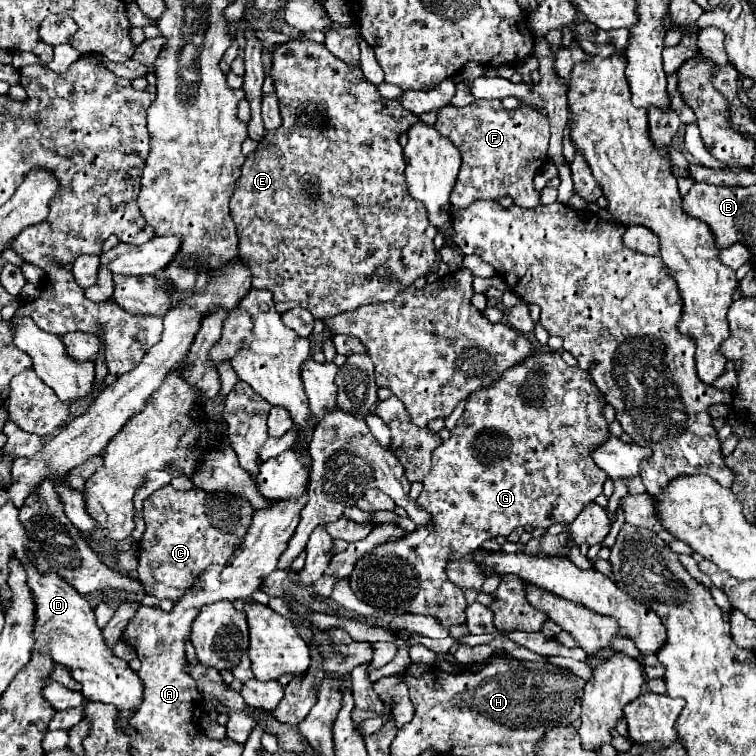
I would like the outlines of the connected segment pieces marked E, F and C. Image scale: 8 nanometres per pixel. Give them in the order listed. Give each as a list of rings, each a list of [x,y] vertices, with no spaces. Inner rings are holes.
[[[290,39],[282,43],[274,53],[272,53],[272,67],[268,73],[274,81],[276,87],[276,97],[280,101],[280,113],[282,113],[282,125],[274,131],[266,131],[264,141],[256,147],[256,151],[248,156],[248,161],[242,167],[242,175],[236,183],[236,191],[230,199],[230,209],[232,209],[232,221],[236,225],[236,235],[238,235],[238,255],[240,259],[246,261],[246,265],[252,271],[252,287],[254,289],[268,289],[274,293],[274,303],[278,313],[286,313],[288,309],[302,307],[308,309],[316,319],[326,319],[334,317],[344,311],[352,311],[360,305],[368,303],[382,303],[382,301],[392,301],[400,291],[404,291],[408,285],[412,285],[418,277],[426,275],[436,259],[434,243],[432,239],[436,237],[436,227],[430,225],[428,213],[420,201],[414,201],[408,193],[408,185],[404,181],[404,155],[402,147],[398,143],[398,137],[408,131],[410,125],[418,121],[414,113],[408,113],[396,99],[384,99],[376,85],[366,81],[362,71],[358,67],[350,67],[338,57],[334,57],[326,45],[308,41],[308,39]],[[378,265],[384,265],[392,271],[392,279],[378,279],[374,275],[374,269]]]
[[[474,101],[462,109],[450,105],[440,109],[434,127],[448,137],[462,155],[458,181],[450,193],[452,207],[464,209],[476,199],[500,199],[504,195],[512,197],[516,205],[528,205],[524,209],[540,205],[534,175],[548,161],[551,132],[547,117],[526,106],[508,111],[500,101]]]
[[[164,485],[154,491],[144,499],[142,515],[146,521],[146,533],[138,545],[138,579],[146,587],[144,593],[154,595],[160,601],[172,599],[176,603],[188,589],[194,587],[196,577],[200,577],[208,565],[224,565],[232,557],[252,523],[252,513],[254,509],[248,501],[222,501],[222,497],[216,499],[216,493],[192,495],[192,489],[176,491],[172,485]]]

